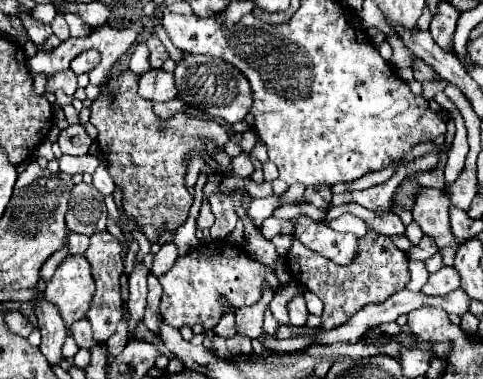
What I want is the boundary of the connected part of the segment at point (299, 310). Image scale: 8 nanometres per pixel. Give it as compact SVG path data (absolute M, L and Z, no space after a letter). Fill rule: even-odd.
M298 295L290 301L290 307L288 307L288 313L290 313L290 323L296 325L296 327L302 327L306 325L306 317L308 317L308 309L306 309L306 303L304 303L304 297Z

